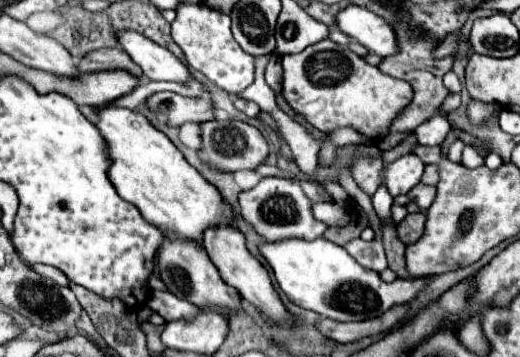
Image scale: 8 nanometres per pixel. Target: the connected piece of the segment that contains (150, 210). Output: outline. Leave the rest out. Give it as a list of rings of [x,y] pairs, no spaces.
[[[103,106],[97,110],[97,128],[107,144],[107,156],[111,166],[107,176],[117,194],[135,204],[143,218],[155,224],[161,232],[175,238],[175,234],[187,236],[201,244],[203,230],[215,224],[235,224],[233,210],[223,202],[219,190],[209,184],[175,148],[175,144],[157,130],[143,114],[121,106]]]

